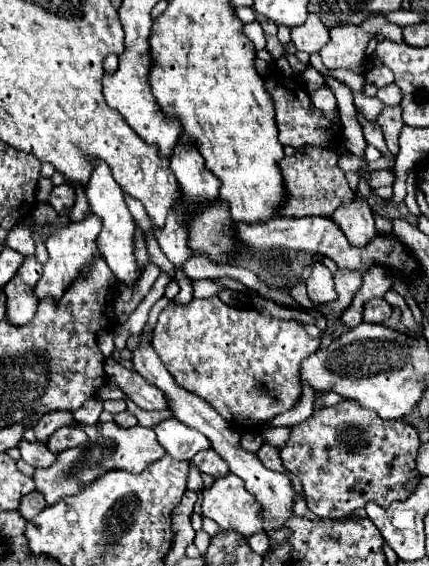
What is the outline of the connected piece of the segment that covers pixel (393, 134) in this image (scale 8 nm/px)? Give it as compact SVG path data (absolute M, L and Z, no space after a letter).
M384 107L378 115L378 125L384 133L384 141L386 141L386 147L390 149L390 153L398 153L398 135L400 135L400 129L402 129L402 109L400 107Z

